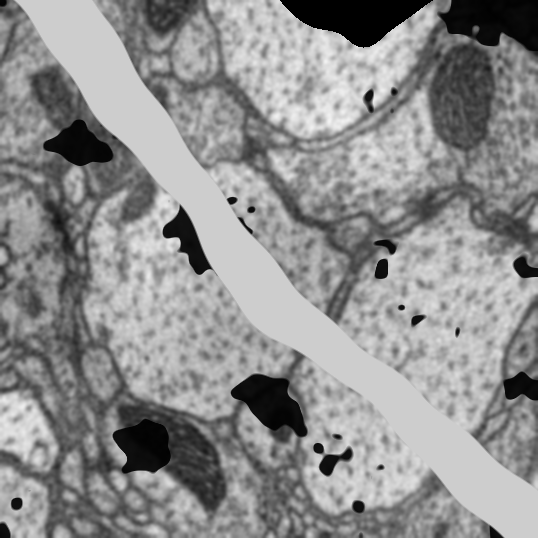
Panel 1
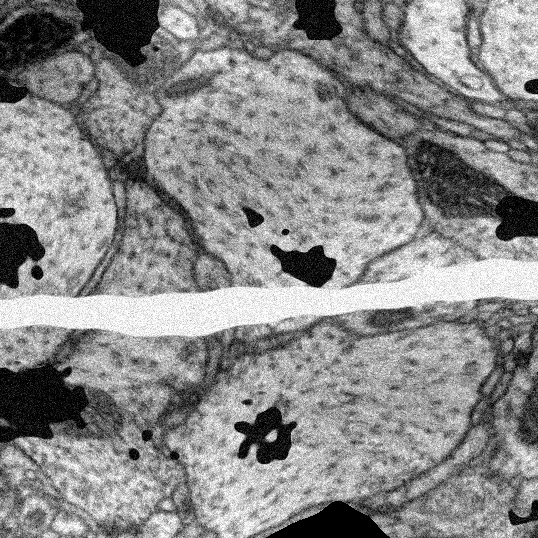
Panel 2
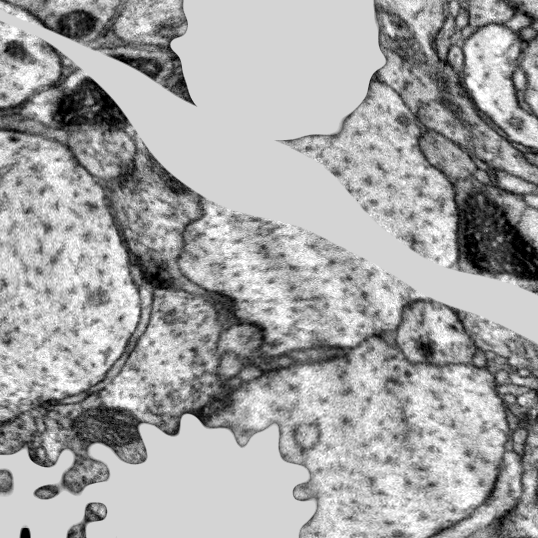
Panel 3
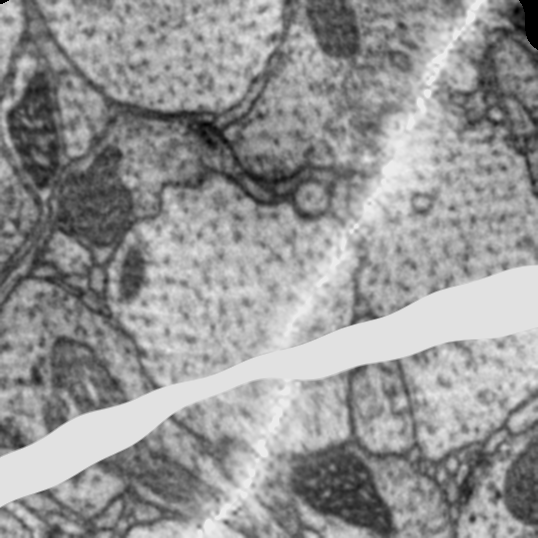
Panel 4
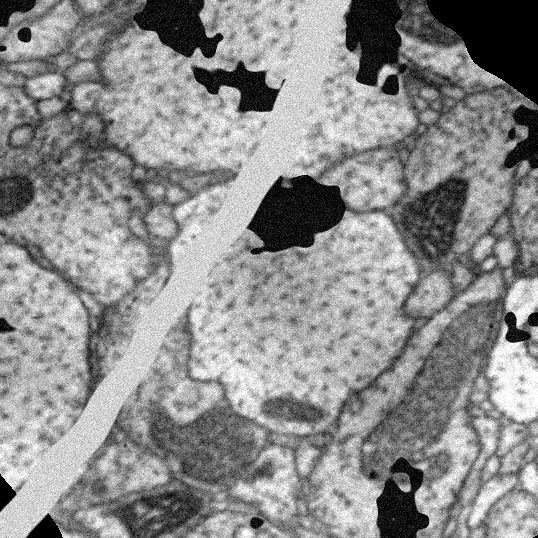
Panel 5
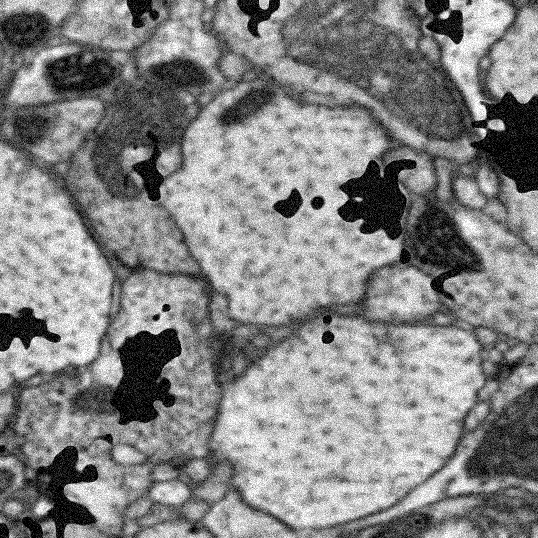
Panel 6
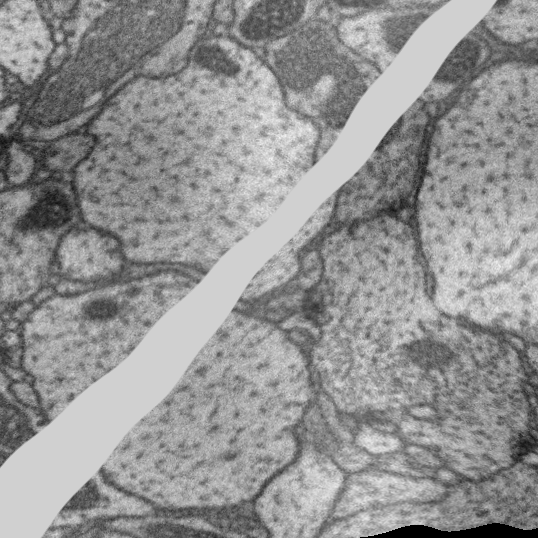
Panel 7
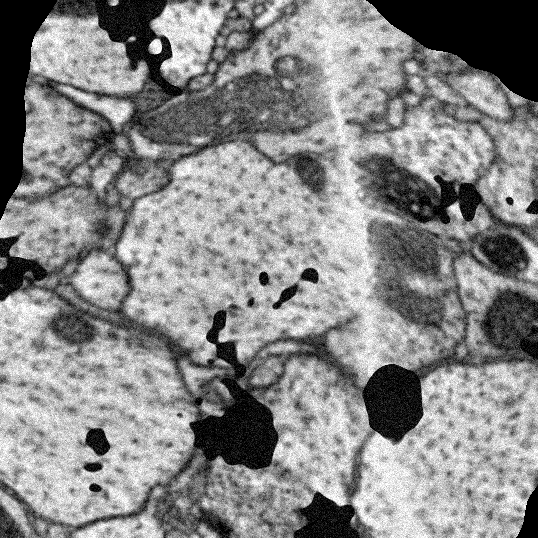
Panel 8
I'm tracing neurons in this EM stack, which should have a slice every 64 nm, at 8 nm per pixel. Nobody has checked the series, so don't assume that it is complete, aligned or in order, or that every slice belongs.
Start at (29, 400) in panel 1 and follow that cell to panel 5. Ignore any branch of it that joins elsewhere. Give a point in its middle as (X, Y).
(525, 390)

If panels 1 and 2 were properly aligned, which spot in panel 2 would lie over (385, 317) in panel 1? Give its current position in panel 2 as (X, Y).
(280, 394)

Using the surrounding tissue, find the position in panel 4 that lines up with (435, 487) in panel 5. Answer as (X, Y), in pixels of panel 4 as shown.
(35, 424)

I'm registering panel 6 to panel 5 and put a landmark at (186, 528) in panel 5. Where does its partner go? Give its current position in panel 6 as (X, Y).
(93, 53)

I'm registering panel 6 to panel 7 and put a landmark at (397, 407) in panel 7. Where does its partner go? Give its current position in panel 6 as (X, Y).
(148, 454)

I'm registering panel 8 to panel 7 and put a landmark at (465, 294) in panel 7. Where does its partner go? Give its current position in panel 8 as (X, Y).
(376, 514)

